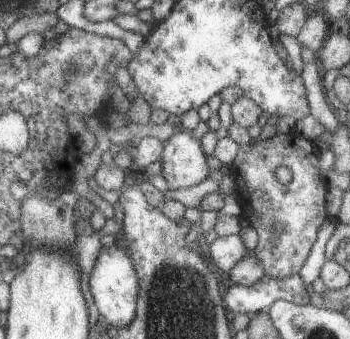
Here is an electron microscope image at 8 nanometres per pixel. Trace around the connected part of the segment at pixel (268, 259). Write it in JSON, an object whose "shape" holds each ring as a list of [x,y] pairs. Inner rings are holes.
{"shape":[[[299,128],[285,134],[246,145],[239,145],[234,161],[228,165],[236,182],[235,200],[241,208],[240,218],[255,229],[257,244],[253,255],[260,261],[263,272],[277,280],[299,272],[310,248],[316,241],[318,228],[330,215],[325,208],[327,189],[318,178],[319,152],[315,145],[301,136]],[[280,164],[290,169],[289,183],[283,185],[274,178],[274,169]],[[266,229],[271,230],[266,242]]]}

